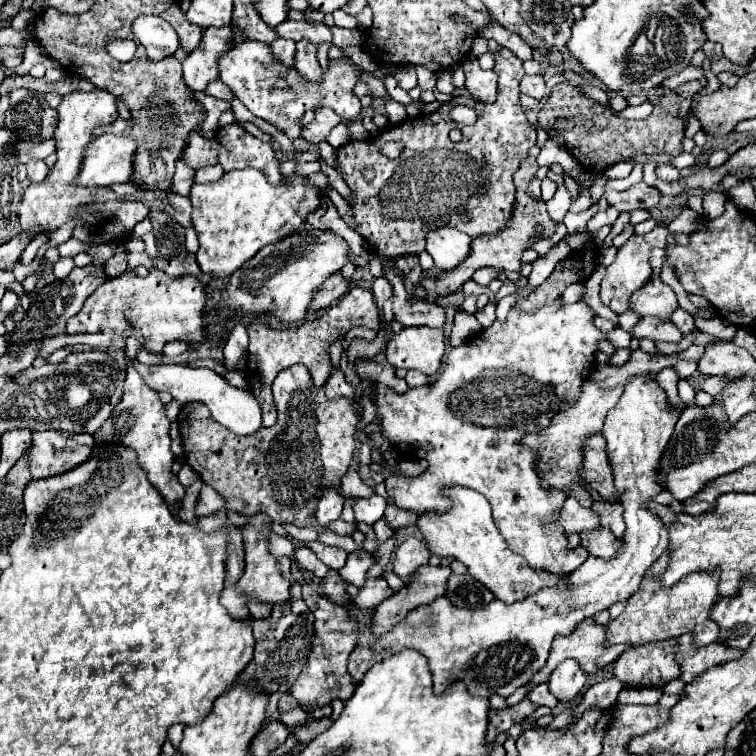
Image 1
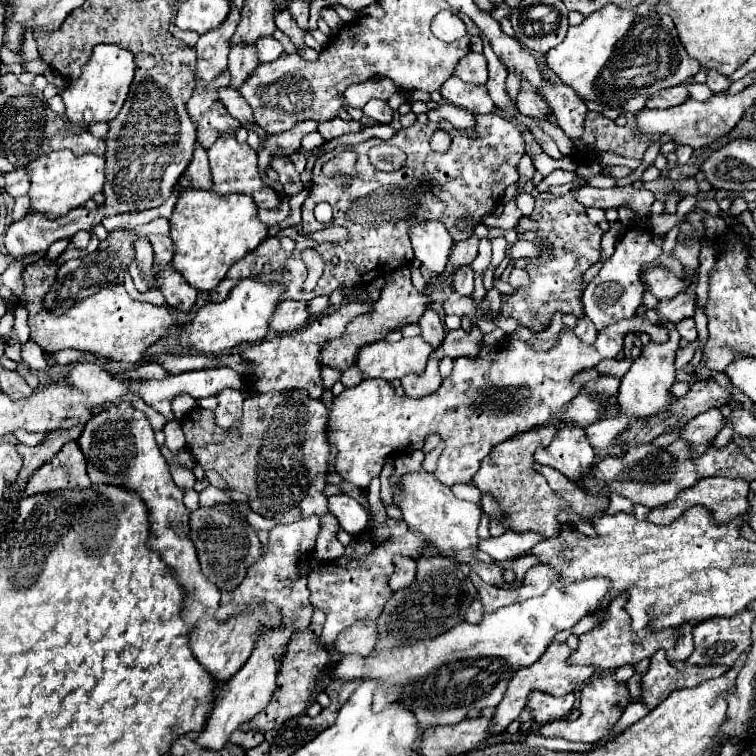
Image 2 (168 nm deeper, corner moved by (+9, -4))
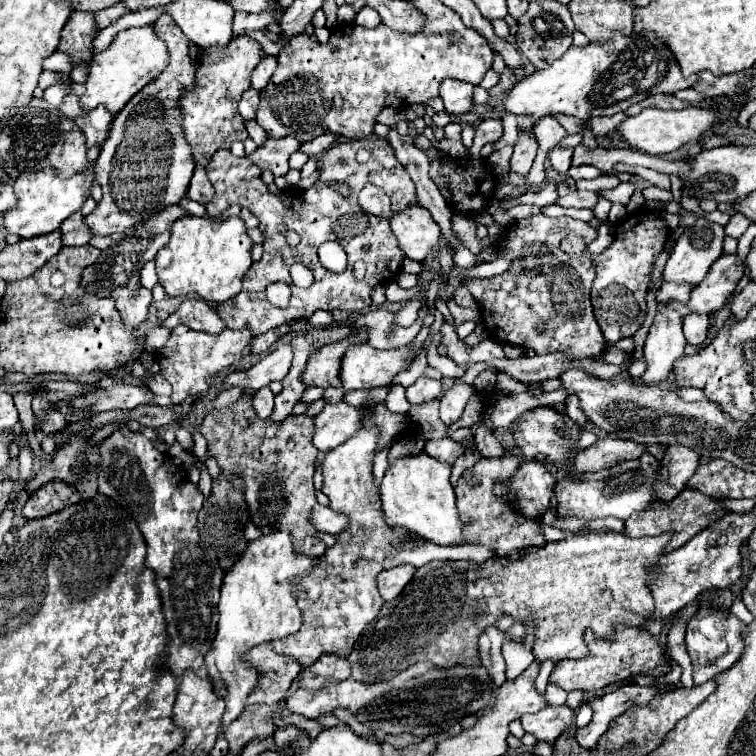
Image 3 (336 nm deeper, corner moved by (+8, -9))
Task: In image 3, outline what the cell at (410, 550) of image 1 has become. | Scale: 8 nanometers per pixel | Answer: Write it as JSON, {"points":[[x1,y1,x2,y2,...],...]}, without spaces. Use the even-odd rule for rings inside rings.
{"points":[[400,564,396,568,384,570,378,574,378,590,380,596,384,600,392,600,394,596,398,596,398,592,402,592,402,588,412,580,416,568,410,564]]}

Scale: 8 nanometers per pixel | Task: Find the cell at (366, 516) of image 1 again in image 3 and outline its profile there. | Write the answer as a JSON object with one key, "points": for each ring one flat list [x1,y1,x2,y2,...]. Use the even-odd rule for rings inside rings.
{"points":[[322,504,314,506,312,520,314,520,314,526,318,528,318,532,328,532,328,534,344,532,350,526,350,518,346,514,336,512,336,510,322,506]]}

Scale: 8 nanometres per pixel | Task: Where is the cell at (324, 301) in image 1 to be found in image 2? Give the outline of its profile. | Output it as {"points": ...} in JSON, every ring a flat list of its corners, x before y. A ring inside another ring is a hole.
{"points":[[283,301,281,307,277,307,277,315,273,315,273,327,269,327,271,333,281,333,281,331,295,331,303,327,309,319,309,313,305,309,307,303,301,301]]}

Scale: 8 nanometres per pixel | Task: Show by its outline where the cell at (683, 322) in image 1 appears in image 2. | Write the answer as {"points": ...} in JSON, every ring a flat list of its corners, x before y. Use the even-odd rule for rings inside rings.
{"points":[[693,317,681,319,681,321,677,323,675,329,677,329,677,331,681,333,681,337,685,337,687,341,695,341,695,339,697,339,697,329,695,329,695,321,693,321]]}

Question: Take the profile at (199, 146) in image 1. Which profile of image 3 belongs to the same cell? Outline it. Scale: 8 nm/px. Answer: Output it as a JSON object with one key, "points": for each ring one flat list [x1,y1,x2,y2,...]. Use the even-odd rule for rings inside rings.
{"points":[[196,166,194,170,194,176,190,180,190,188,188,188,188,194,186,198,190,200,196,200,200,204,208,204,212,198,214,198,214,188,208,180,208,174,206,174,206,168,204,166]]}

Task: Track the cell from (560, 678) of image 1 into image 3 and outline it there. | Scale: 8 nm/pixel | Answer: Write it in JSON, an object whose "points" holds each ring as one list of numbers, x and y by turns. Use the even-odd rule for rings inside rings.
{"points":[[546,706,540,712,522,716,522,726,526,732,534,734,538,740,554,744,554,740,572,726,576,712,572,708,564,706]]}

